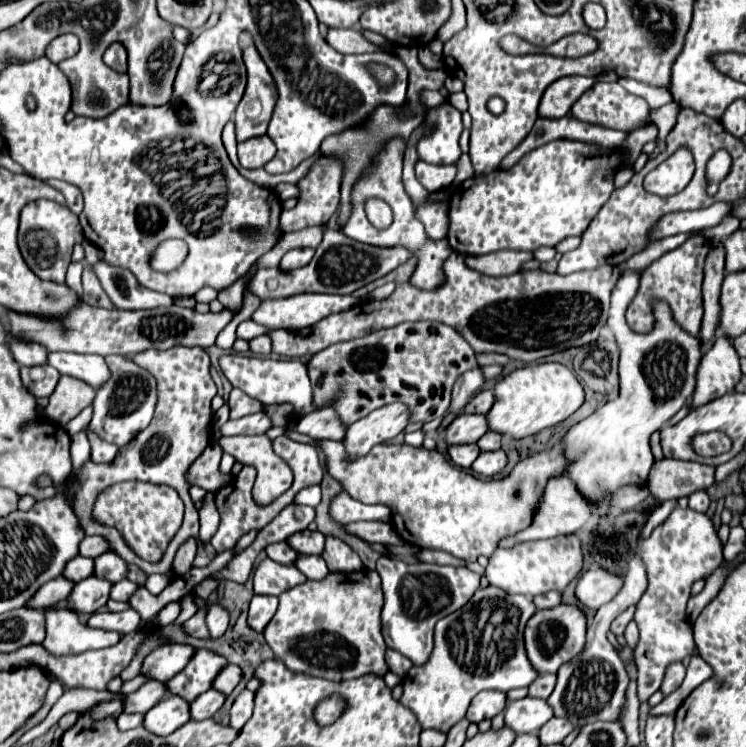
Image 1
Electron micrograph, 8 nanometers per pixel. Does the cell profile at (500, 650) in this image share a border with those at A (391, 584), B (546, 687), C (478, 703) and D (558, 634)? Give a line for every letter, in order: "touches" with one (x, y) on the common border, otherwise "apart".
A: touches (440, 619)
B: touches (532, 681)
C: touches (482, 691)
D: touches (524, 643)

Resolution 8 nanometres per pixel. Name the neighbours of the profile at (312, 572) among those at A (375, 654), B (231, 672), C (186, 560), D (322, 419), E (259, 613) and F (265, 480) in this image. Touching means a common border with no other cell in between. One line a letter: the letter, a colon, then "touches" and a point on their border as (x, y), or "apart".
A: touches (317, 580)
B: apart
C: apart
D: apart
E: apart
F: apart

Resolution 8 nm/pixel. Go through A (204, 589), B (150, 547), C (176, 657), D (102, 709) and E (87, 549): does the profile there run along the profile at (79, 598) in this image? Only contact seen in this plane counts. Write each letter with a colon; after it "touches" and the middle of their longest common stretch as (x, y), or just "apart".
A: apart
B: apart
C: apart
D: apart
E: apart

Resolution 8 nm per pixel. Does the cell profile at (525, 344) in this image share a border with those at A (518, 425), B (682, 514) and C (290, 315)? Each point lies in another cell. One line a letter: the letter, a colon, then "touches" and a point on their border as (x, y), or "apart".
A: touches (538, 361)
B: apart
C: touches (317, 322)

